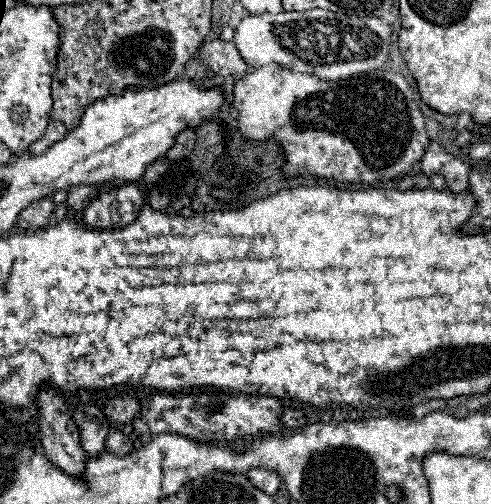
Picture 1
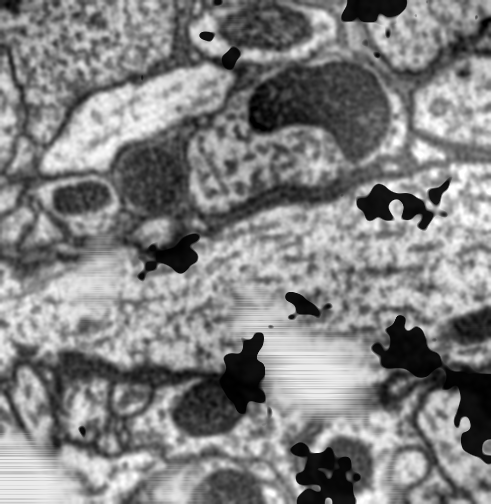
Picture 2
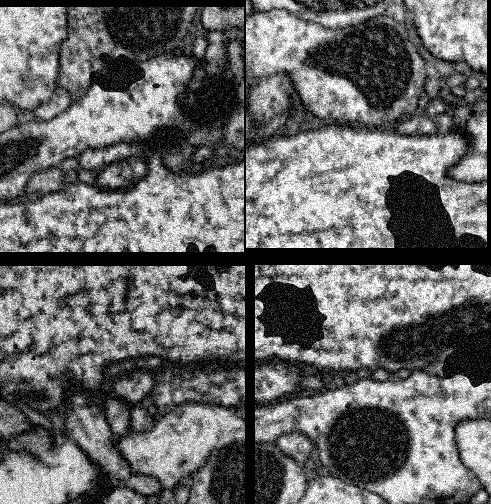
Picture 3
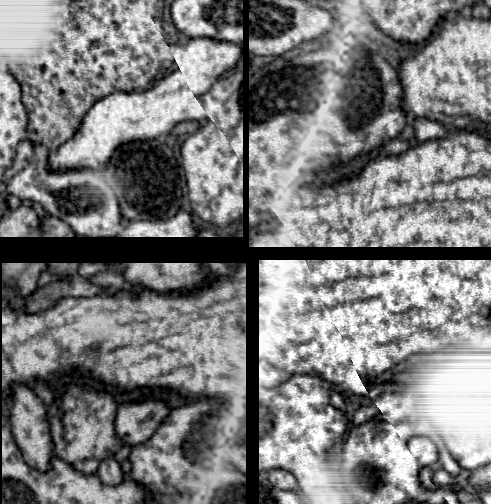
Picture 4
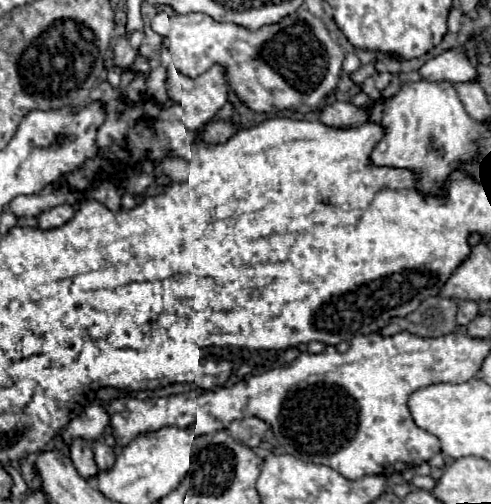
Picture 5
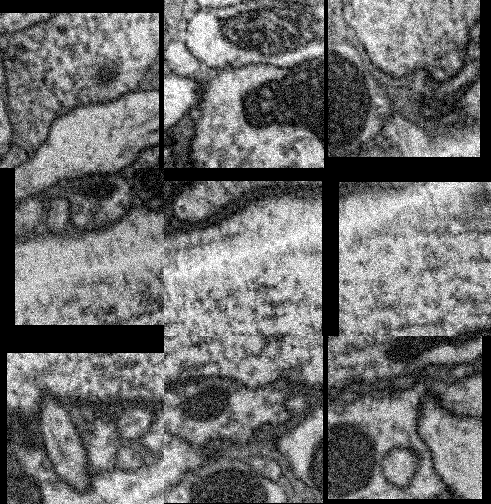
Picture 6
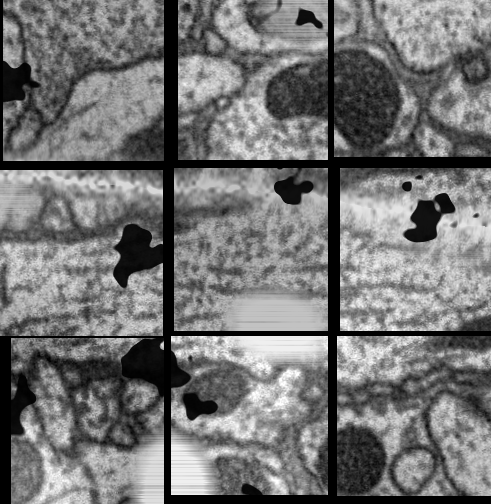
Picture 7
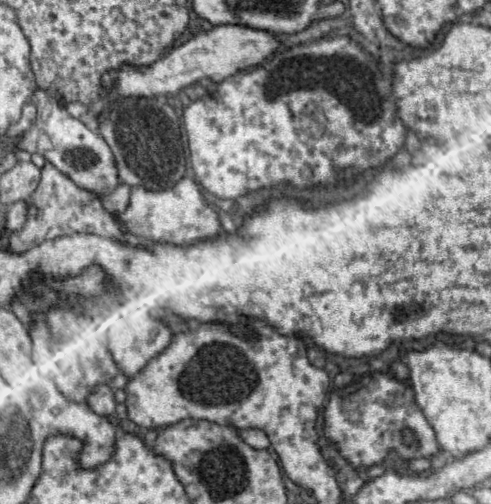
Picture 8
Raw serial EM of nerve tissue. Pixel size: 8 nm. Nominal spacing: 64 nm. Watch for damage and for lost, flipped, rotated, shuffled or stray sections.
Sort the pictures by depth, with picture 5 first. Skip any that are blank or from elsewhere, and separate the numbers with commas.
5, 3, 1, 6, 7, 2, 4, 8

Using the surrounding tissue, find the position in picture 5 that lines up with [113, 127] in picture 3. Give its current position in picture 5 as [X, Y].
[40, 171]

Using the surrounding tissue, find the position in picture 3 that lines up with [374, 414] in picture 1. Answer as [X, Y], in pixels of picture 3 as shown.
[400, 375]

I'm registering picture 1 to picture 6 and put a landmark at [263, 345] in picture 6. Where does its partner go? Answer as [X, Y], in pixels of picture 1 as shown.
[270, 356]

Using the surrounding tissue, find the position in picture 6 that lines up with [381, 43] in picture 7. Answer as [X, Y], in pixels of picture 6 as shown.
[351, 43]

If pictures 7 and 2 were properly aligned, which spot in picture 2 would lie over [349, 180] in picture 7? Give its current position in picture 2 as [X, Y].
[337, 182]

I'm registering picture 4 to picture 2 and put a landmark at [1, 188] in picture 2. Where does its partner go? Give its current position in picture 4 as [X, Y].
[1, 192]

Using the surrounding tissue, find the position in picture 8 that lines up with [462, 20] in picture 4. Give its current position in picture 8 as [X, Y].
[472, 31]

